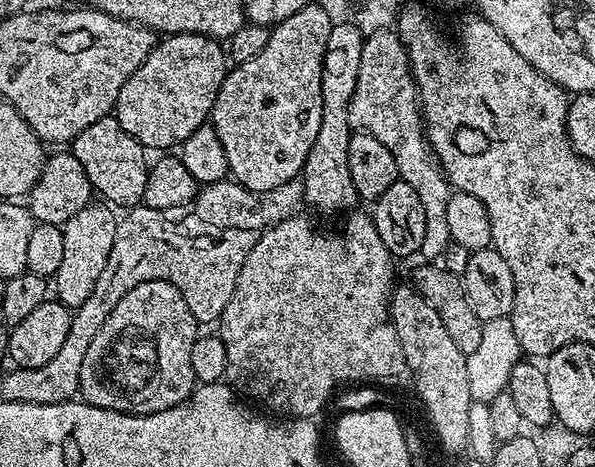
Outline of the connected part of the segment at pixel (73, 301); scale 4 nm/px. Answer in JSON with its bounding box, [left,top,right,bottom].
[53,204,117,312]

